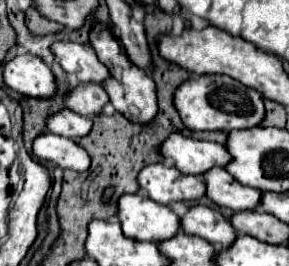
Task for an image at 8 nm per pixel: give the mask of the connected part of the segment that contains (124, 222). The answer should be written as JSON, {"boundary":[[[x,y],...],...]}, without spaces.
{"boundary":[[[144,191],[120,195],[116,207],[122,233],[130,239],[158,243],[178,231],[178,215],[166,205],[152,201]]]}

